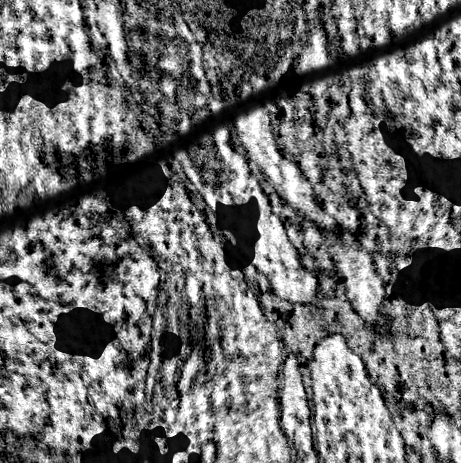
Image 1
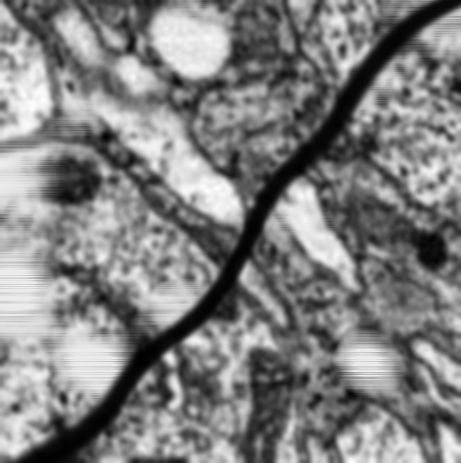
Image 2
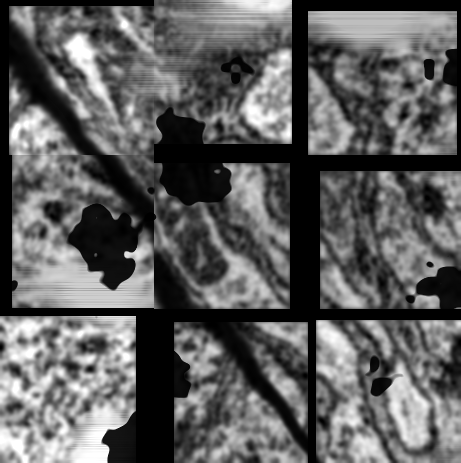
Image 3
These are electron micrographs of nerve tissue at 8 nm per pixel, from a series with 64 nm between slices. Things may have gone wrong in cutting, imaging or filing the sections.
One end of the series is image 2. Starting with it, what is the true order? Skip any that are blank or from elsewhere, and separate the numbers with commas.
2, 1, 3

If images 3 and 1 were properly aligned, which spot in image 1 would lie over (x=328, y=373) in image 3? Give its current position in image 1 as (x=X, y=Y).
(x=302, y=308)

